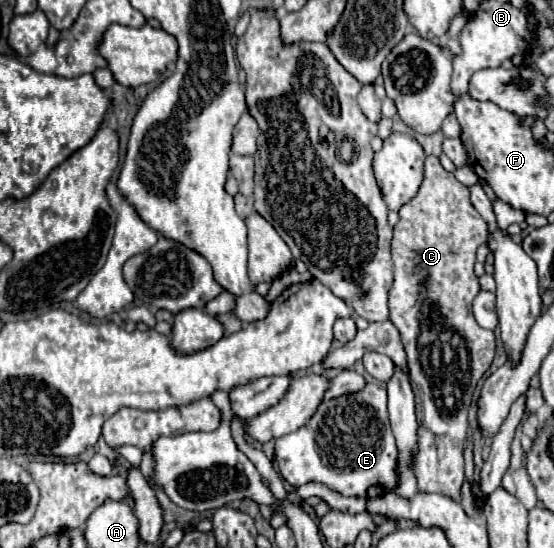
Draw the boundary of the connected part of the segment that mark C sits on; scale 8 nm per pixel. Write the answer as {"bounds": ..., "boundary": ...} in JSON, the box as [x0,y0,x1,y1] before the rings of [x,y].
{"bounds":[389,156,495,500],"boundary":[[[427,156],[425,180],[417,196],[399,210],[399,216],[401,220],[395,226],[391,242],[395,282],[389,290],[389,320],[401,334],[415,392],[415,414],[419,420],[419,456],[415,458],[417,486],[421,492],[441,492],[459,500],[459,490],[465,480],[463,448],[469,428],[467,412],[473,392],[477,390],[477,382],[495,358],[495,334],[481,328],[471,312],[471,302],[481,290],[477,276],[473,274],[475,252],[487,238],[487,222],[479,216],[479,212],[475,212],[467,186],[463,186],[451,172],[443,170],[435,156]]]}

